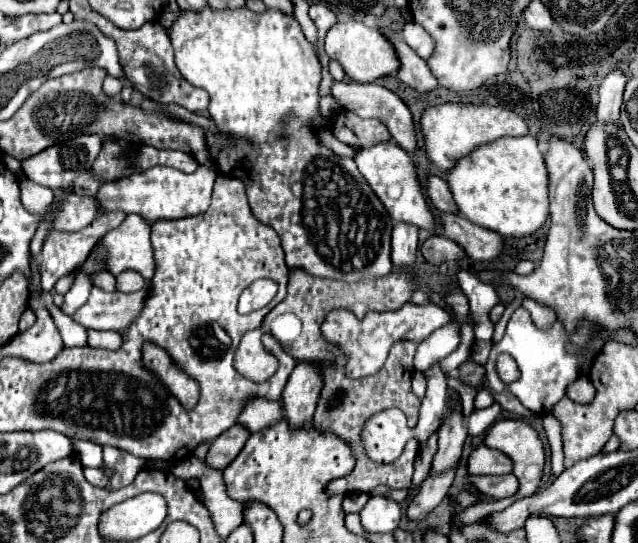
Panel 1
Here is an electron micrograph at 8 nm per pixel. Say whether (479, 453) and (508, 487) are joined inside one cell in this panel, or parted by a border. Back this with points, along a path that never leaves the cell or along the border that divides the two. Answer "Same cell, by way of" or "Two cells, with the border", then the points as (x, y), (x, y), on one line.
Two cells, with the border (470, 475), (478, 475), (484, 477), (487, 475), (501, 476), (513, 473)

